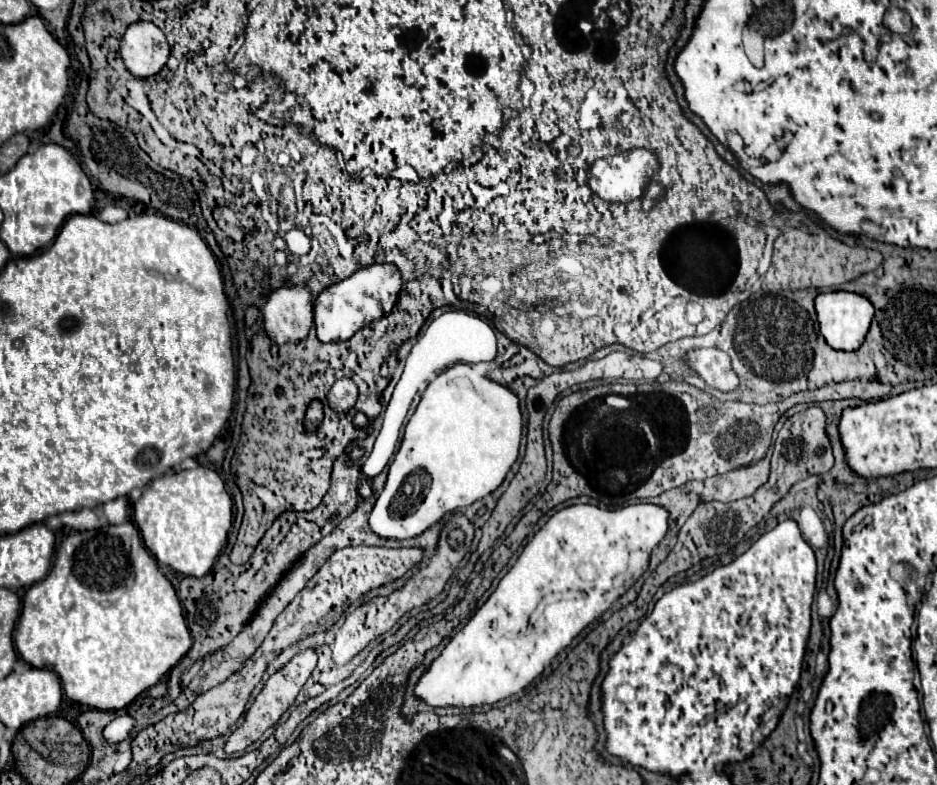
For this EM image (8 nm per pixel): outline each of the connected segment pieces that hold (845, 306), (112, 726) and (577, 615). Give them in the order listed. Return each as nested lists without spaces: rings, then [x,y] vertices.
[[[829,291],[829,293],[819,293],[815,297],[815,309],[817,309],[817,319],[819,319],[819,329],[825,341],[837,349],[837,351],[855,351],[861,347],[867,329],[873,319],[873,305],[867,297],[859,293],[849,293],[849,291]]]
[[[129,715],[117,717],[113,723],[109,723],[109,725],[105,727],[103,735],[105,735],[105,739],[107,739],[109,743],[119,743],[119,741],[123,741],[123,739],[129,737],[133,723],[135,723],[135,721],[133,721]]]
[[[579,503],[579,505],[571,505],[571,507],[563,507],[557,513],[553,513],[549,517],[549,521],[533,535],[533,539],[523,547],[519,559],[515,561],[515,565],[507,571],[507,575],[501,579],[501,583],[497,585],[497,589],[491,593],[491,597],[485,601],[485,605],[469,619],[469,623],[455,635],[451,637],[451,641],[445,645],[445,649],[441,651],[441,655],[421,673],[417,685],[415,685],[415,697],[419,701],[423,701],[429,707],[481,707],[481,705],[493,705],[499,703],[503,699],[509,699],[511,695],[523,691],[535,677],[539,677],[549,665],[551,661],[565,649],[571,645],[571,641],[587,627],[591,625],[597,617],[601,617],[601,613],[605,613],[611,603],[623,595],[649,567],[649,557],[651,551],[661,543],[661,539],[667,535],[669,531],[669,509],[655,505],[655,503],[633,503],[633,505],[625,505],[623,509],[601,509],[589,503]]]

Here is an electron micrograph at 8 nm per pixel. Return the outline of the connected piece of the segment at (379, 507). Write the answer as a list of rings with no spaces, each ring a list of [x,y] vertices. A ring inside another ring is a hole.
[[[467,363],[449,367],[429,383],[405,427],[387,483],[371,511],[371,529],[401,541],[421,535],[447,511],[487,497],[517,461],[521,433],[523,415],[515,391],[475,373]]]

